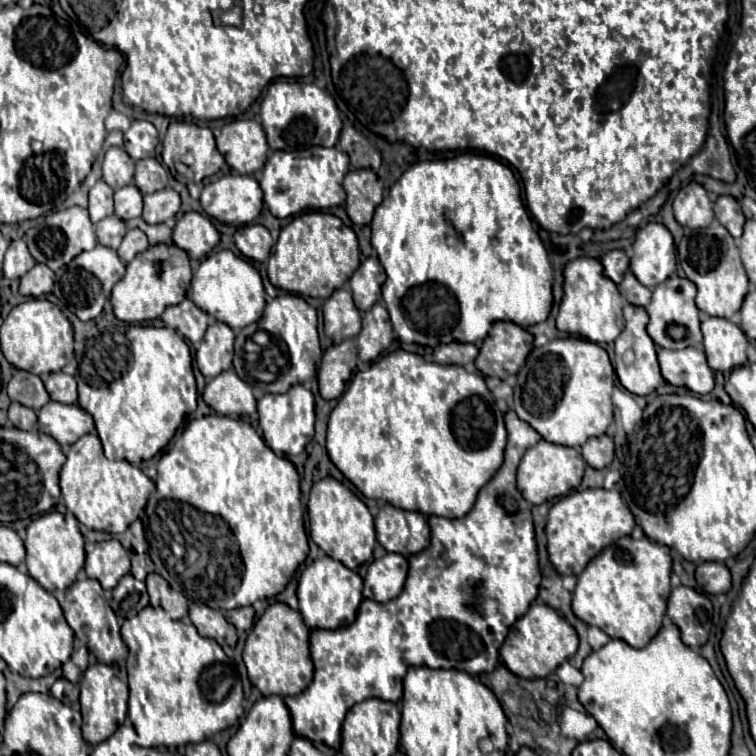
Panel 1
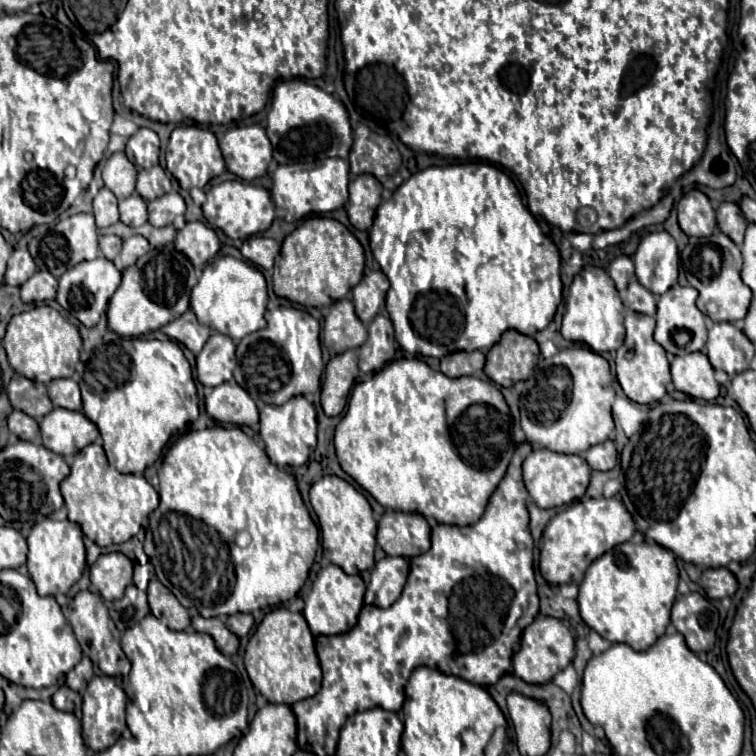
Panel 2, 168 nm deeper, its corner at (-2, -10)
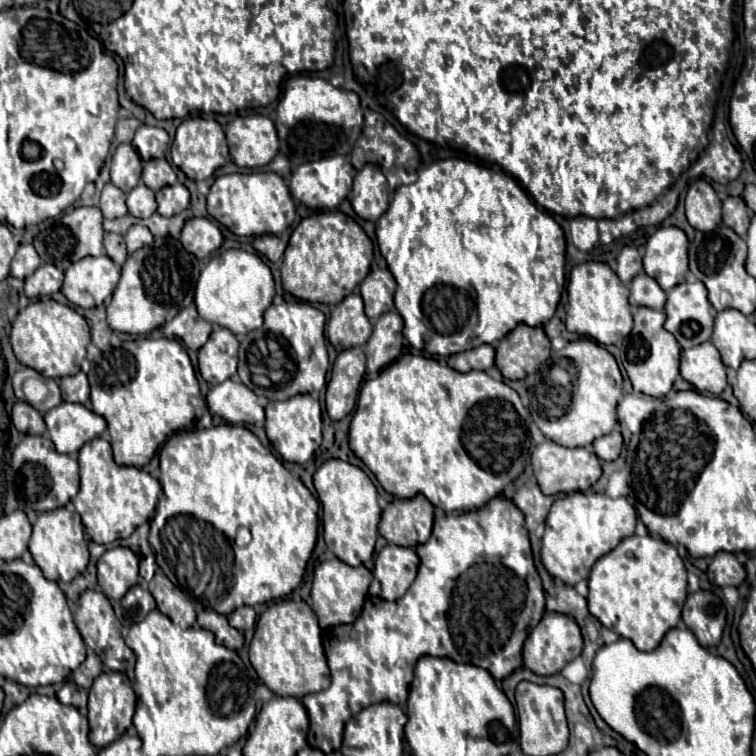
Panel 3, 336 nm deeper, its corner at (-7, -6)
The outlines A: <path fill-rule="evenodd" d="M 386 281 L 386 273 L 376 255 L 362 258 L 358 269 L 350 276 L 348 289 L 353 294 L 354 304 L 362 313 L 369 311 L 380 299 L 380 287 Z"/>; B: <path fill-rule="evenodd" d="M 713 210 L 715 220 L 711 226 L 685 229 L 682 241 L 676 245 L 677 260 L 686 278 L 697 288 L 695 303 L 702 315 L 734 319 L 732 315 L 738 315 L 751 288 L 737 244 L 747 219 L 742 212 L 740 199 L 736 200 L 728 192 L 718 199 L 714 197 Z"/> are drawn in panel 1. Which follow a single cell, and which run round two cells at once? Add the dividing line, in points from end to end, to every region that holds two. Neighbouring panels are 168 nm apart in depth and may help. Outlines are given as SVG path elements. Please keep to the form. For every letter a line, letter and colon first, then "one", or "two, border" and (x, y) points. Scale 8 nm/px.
A: one
B: two, border (715, 220), (726, 229), (736, 240)

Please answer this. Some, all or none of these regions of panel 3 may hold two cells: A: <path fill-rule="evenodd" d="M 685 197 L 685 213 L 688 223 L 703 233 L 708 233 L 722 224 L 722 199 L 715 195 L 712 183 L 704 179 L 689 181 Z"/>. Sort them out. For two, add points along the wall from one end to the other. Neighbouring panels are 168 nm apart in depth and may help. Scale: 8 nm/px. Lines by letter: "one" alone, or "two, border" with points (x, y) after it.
A: one

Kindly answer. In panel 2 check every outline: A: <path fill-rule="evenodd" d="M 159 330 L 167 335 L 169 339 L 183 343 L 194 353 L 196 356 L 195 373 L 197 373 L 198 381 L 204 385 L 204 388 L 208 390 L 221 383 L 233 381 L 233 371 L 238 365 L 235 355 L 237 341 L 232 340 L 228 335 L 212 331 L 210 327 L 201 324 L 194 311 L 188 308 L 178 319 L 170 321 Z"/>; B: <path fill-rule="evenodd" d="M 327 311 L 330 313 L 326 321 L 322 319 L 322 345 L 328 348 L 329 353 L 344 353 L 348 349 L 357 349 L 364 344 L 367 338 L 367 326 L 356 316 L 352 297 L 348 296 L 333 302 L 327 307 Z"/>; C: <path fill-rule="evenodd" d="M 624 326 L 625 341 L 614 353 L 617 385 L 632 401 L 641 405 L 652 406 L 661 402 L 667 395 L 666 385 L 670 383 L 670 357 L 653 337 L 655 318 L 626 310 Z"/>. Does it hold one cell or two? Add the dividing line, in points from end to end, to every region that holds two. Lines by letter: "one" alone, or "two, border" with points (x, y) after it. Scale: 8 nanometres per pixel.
A: two, border (212, 331), (204, 344), (197, 356)
B: one
C: one

